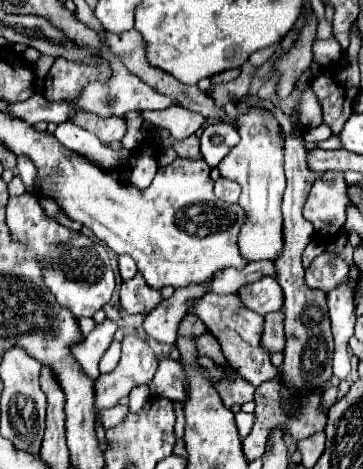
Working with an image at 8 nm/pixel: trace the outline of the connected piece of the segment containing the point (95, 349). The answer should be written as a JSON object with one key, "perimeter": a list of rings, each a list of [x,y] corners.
{"perimeter":[[[104,319],[104,323],[96,325],[92,329],[92,333],[88,337],[84,337],[82,343],[72,346],[72,355],[76,357],[76,361],[82,365],[84,373],[90,379],[98,379],[100,377],[98,361],[102,359],[104,351],[112,343],[114,333],[116,333],[116,323],[110,321],[110,319]]]}

